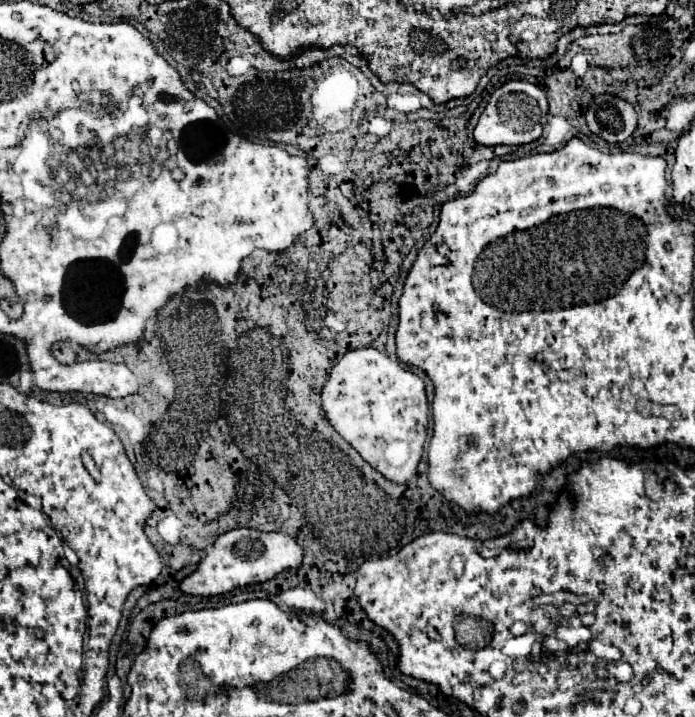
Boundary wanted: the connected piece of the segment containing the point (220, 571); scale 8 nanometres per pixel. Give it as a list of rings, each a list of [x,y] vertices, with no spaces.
[[[236,528],[216,538],[212,548],[200,560],[198,568],[186,576],[178,588],[182,594],[194,596],[218,596],[234,588],[242,588],[256,582],[266,582],[278,572],[298,568],[302,564],[302,548],[296,540],[282,532],[258,532],[248,528]]]

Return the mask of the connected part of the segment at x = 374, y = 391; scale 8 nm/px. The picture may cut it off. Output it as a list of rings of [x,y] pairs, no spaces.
[[[356,348],[342,356],[322,388],[322,406],[338,434],[384,478],[402,484],[416,474],[428,430],[426,384],[400,360],[376,348]]]

